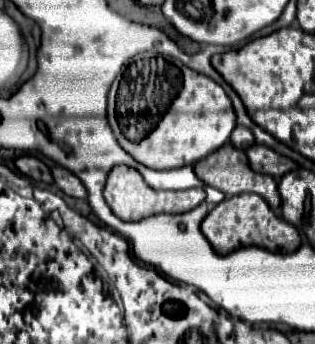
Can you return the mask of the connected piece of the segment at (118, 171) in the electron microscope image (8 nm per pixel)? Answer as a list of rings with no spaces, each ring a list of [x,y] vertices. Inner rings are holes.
[[[120,164],[120,166],[114,166],[108,174],[104,198],[120,220],[142,220],[146,216],[162,214],[162,212],[166,212],[166,214],[188,212],[206,200],[206,192],[202,188],[192,188],[192,190],[182,190],[182,192],[158,192],[158,190],[152,190],[150,186],[146,186],[146,182],[142,180],[142,176],[136,168]]]

